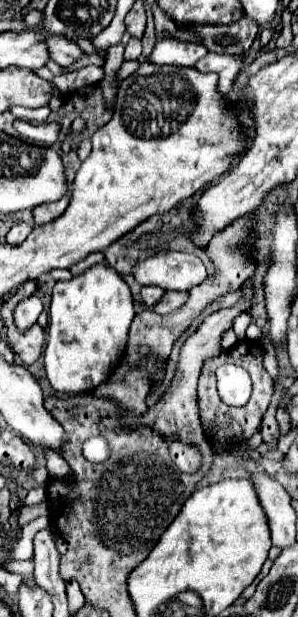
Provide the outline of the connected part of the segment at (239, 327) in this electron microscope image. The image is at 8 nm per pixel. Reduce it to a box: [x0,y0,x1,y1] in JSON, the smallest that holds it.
[234,315,250,341]

